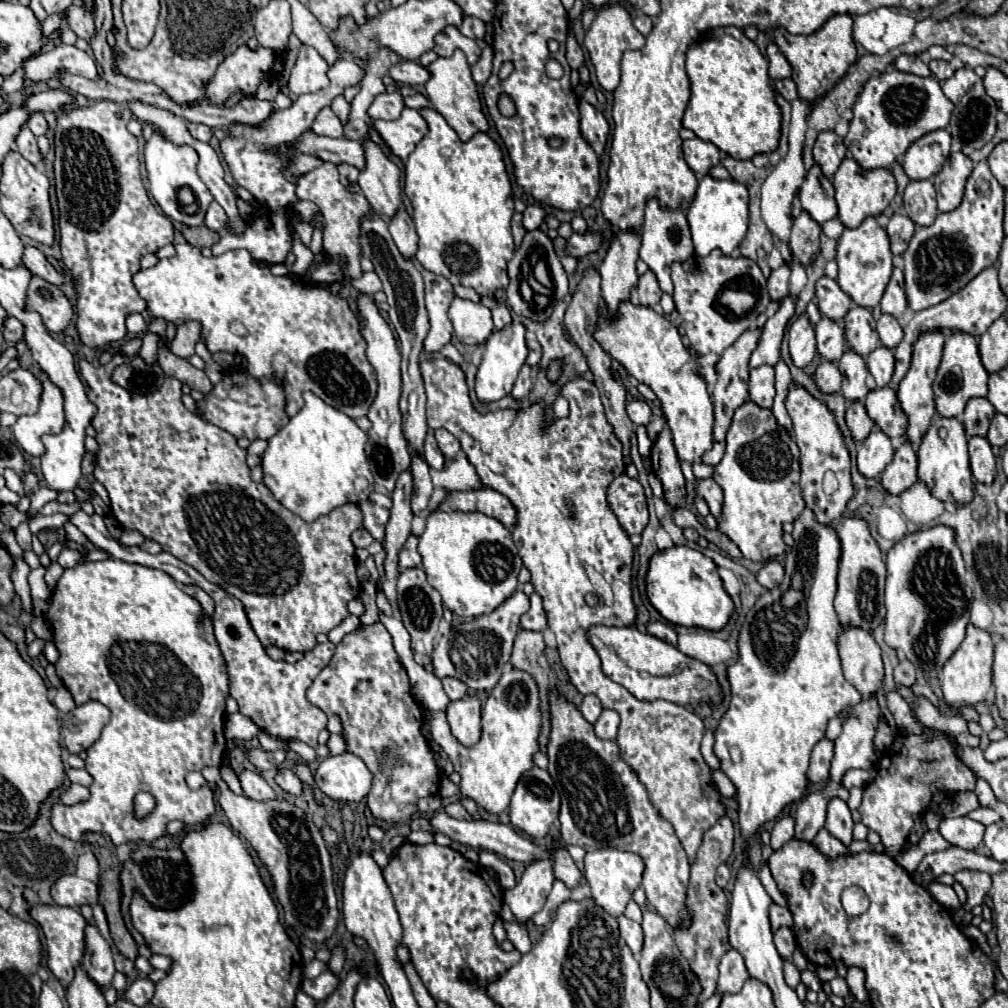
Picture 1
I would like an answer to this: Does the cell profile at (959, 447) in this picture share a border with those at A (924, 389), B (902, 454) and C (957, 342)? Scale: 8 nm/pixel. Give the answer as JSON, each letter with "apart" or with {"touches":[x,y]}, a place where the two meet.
{"A":{"touches":[926,430]},"B":{"touches":[917,464]},"C":{"touches":[948,417]}}

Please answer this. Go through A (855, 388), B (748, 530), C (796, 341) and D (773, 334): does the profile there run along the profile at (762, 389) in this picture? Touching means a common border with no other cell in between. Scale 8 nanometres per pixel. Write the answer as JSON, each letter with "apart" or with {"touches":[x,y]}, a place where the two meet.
{"A":"apart","B":{"touches":[757,405]},"C":"apart","D":{"touches":[762,364]}}

